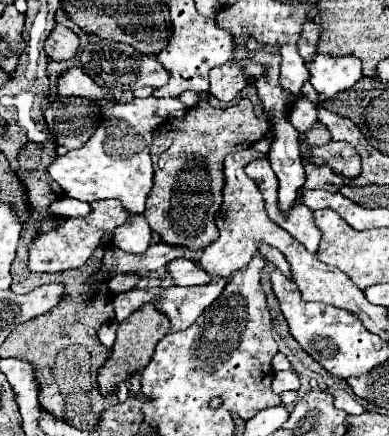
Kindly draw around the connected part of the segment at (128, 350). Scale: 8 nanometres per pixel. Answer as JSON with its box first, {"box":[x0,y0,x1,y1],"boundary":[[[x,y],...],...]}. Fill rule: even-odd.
{"box":[97,301,169,395],"boundary":[[[153,301],[141,305],[131,317],[127,317],[117,329],[113,355],[99,369],[97,381],[99,381],[99,389],[103,391],[103,395],[109,395],[111,391],[115,391],[117,389],[117,381],[125,381],[131,373],[141,371],[151,361],[157,341],[161,341],[163,335],[167,335],[167,333],[169,333],[169,319],[167,319],[167,315],[163,311],[159,311],[155,307]]]}

